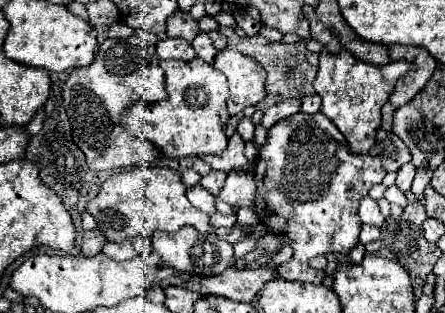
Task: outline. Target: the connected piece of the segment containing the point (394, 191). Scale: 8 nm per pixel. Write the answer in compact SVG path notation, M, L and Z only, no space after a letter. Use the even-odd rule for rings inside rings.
M391 185L391 187L385 189L385 199L387 199L389 203L395 203L395 205L401 207L406 207L411 203L411 195L405 195L397 185Z

